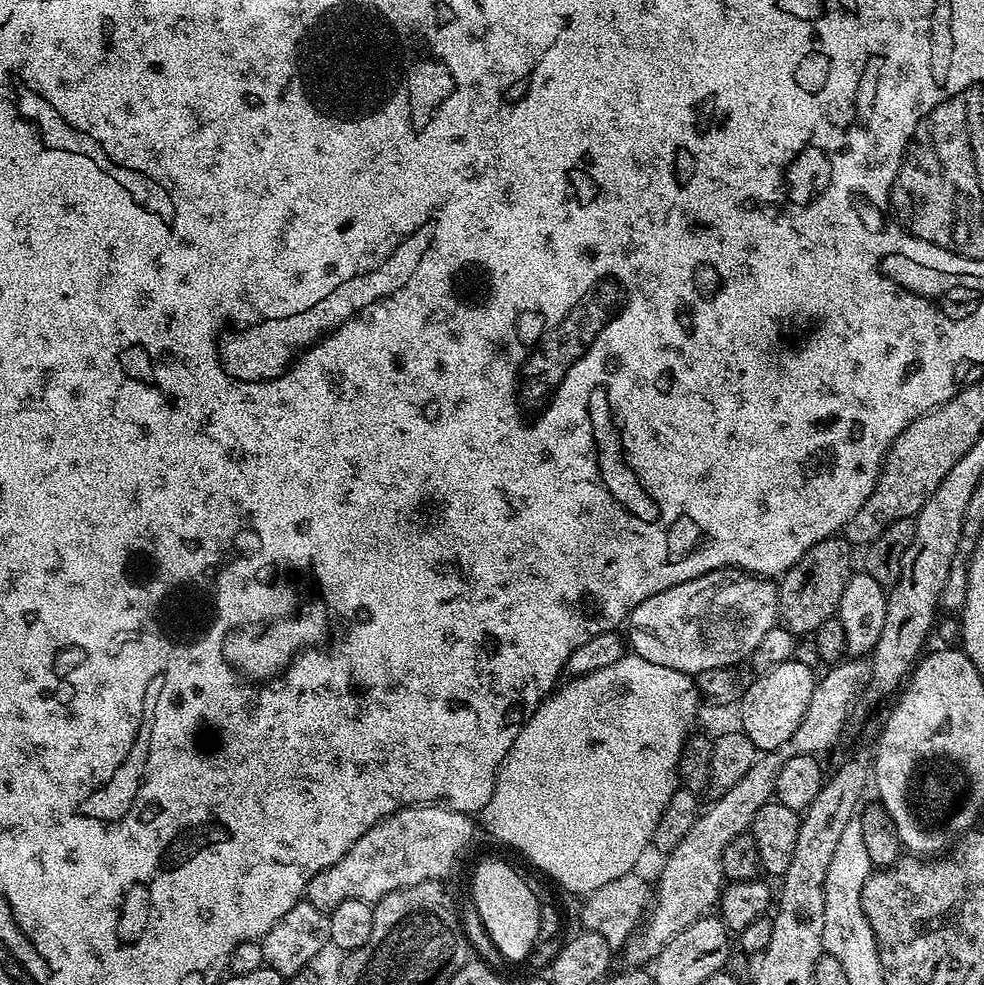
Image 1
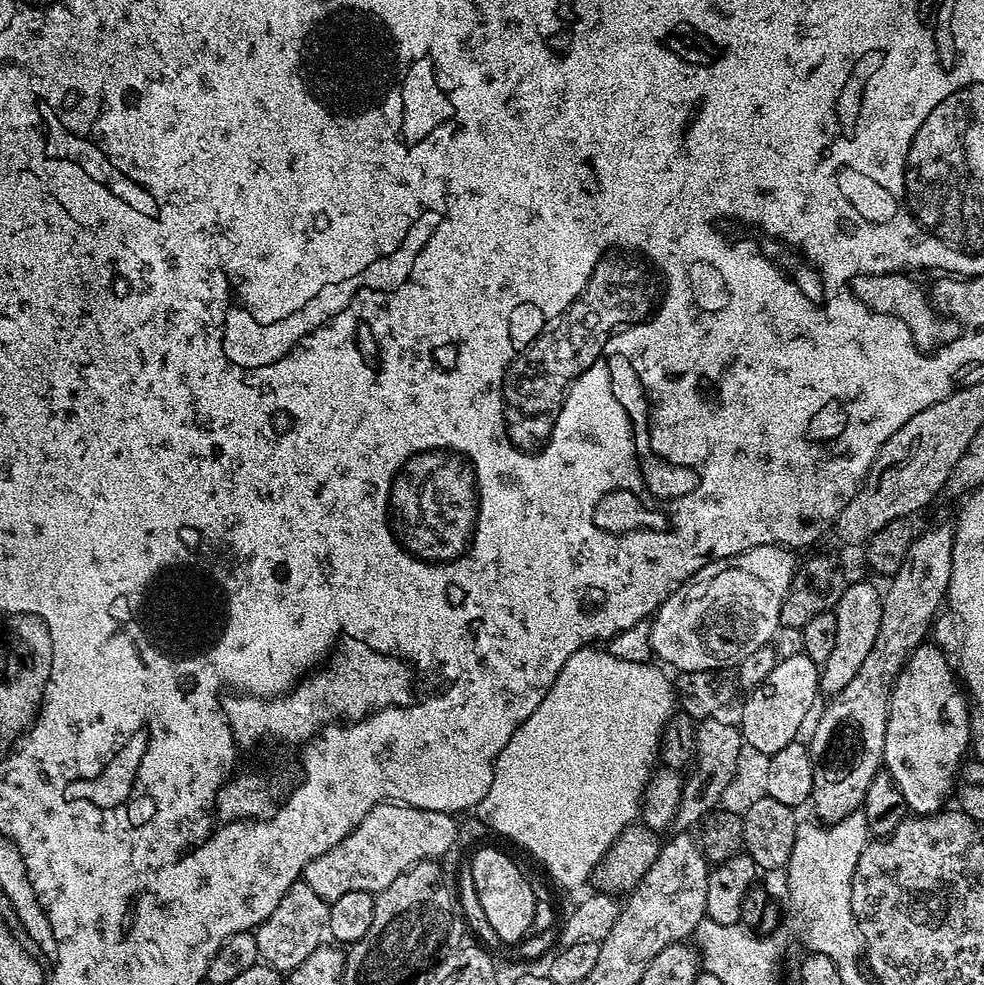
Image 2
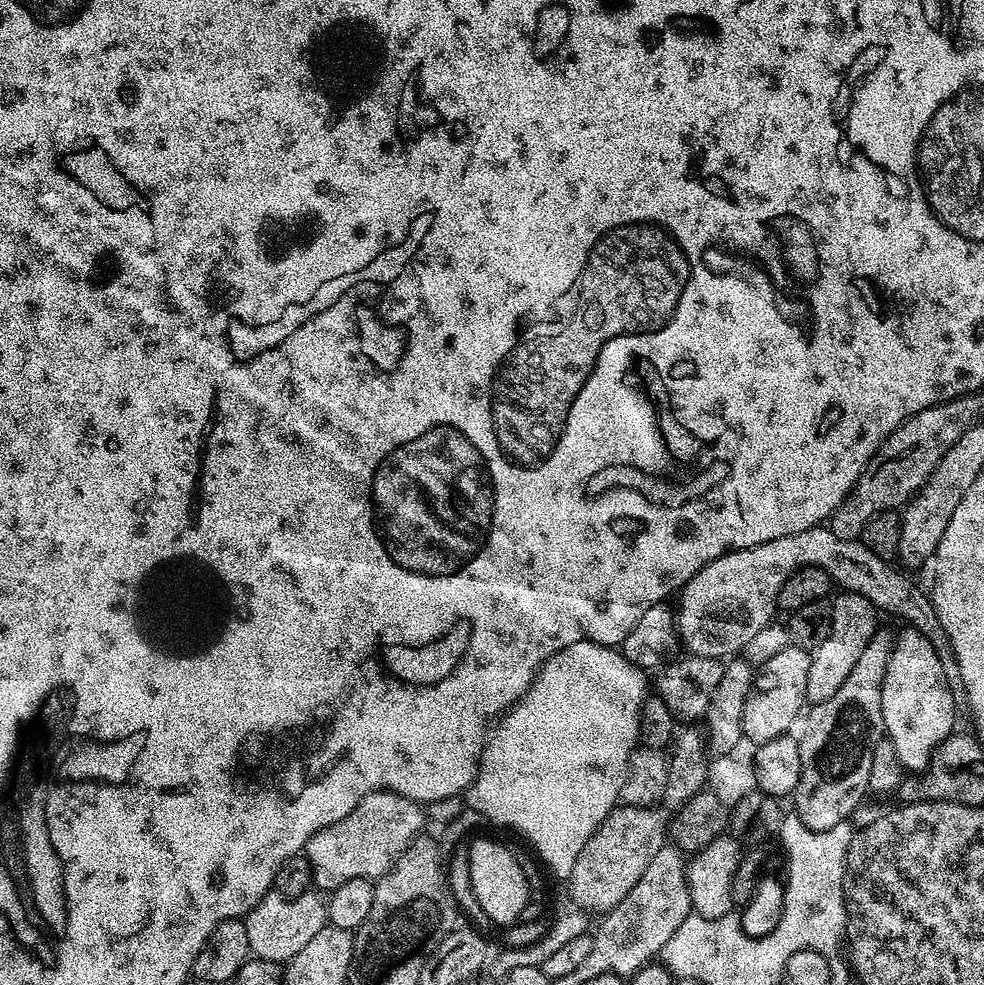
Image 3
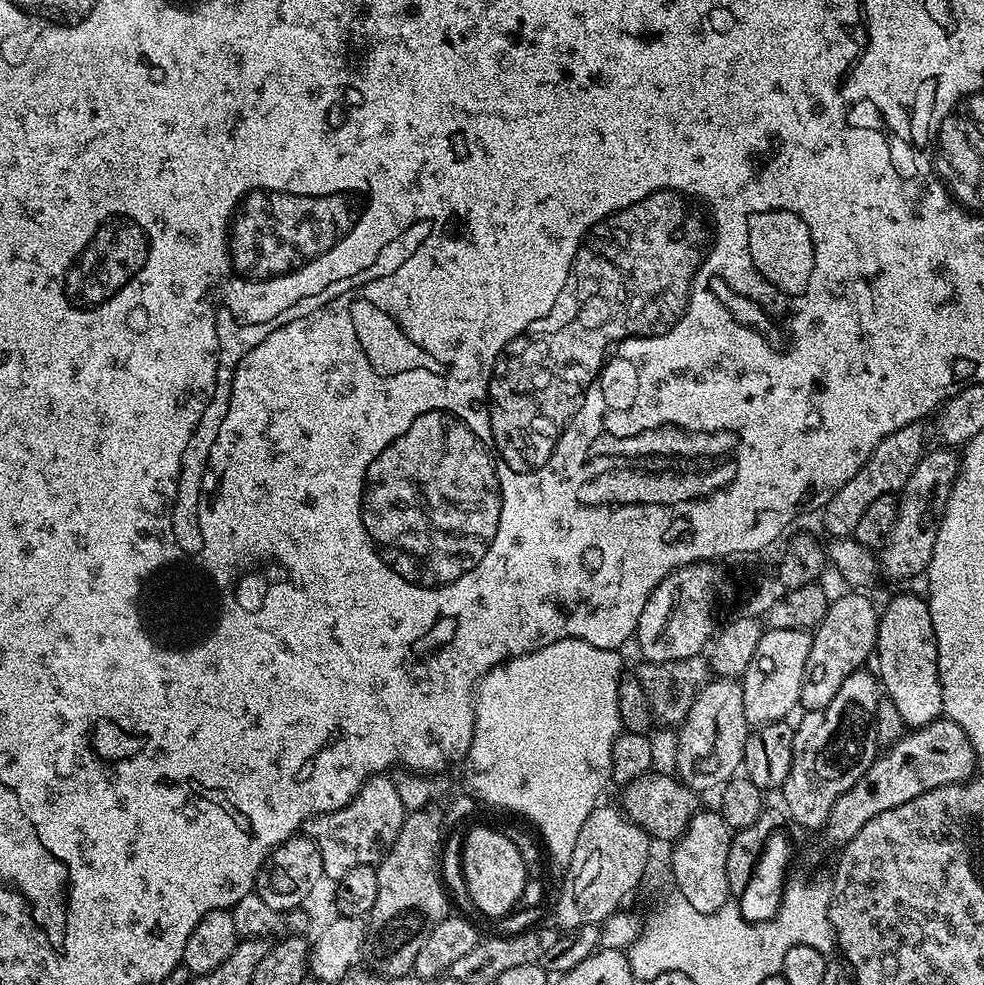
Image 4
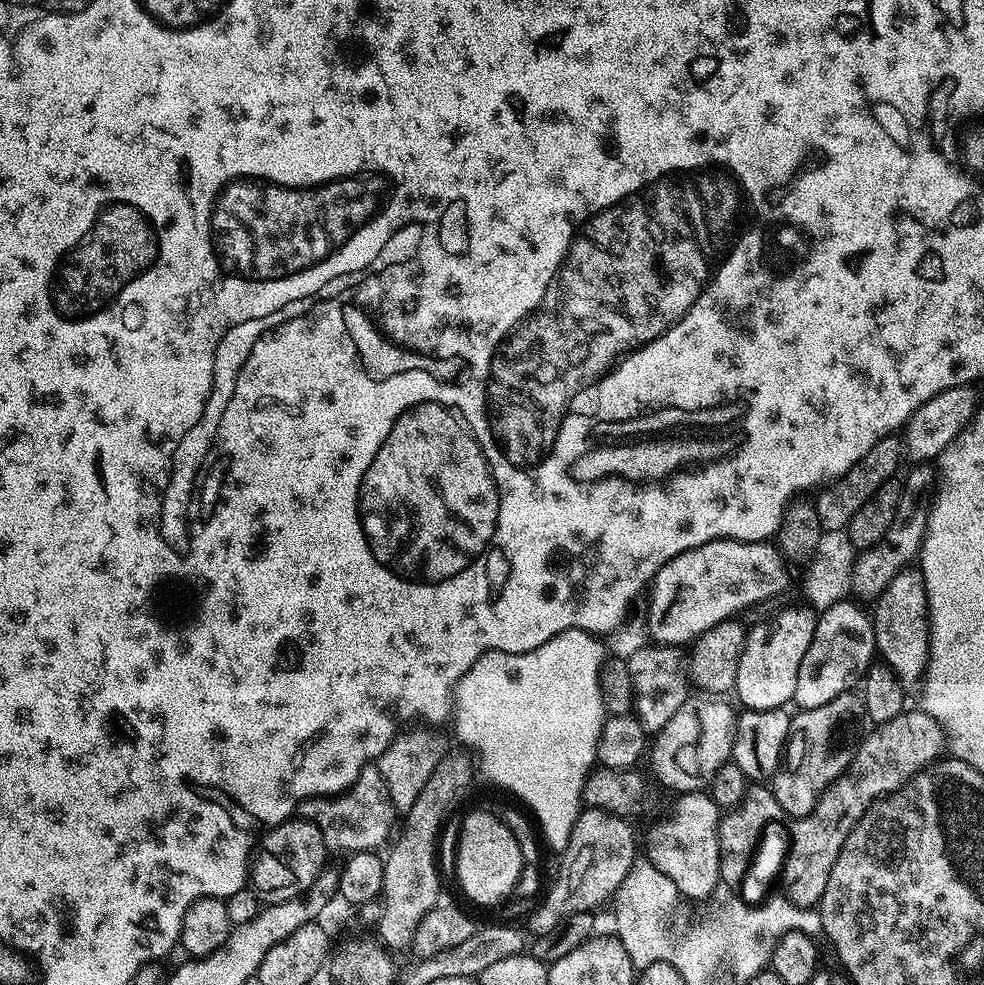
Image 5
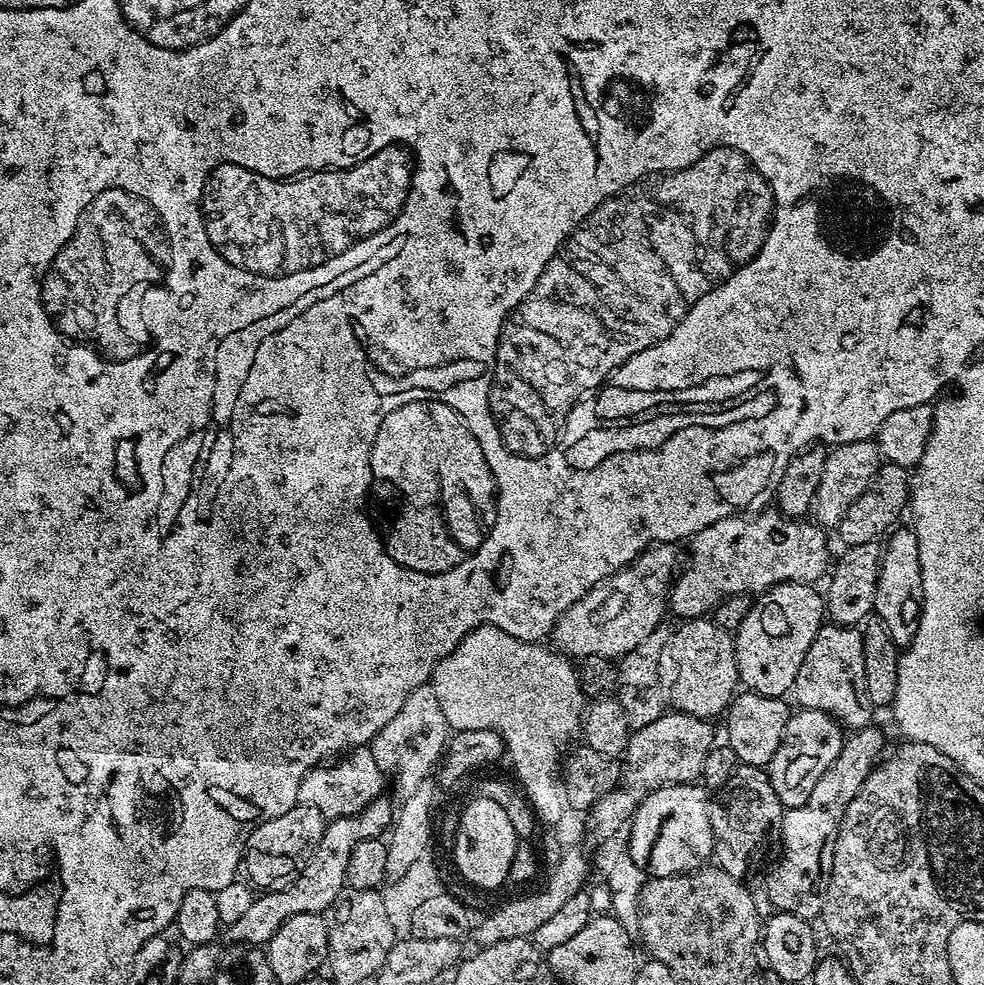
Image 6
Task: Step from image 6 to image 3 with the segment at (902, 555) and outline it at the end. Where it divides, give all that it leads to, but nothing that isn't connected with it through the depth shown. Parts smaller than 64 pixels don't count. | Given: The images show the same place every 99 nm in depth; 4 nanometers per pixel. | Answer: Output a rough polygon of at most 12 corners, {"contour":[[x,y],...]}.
{"contour":[[895,633],[882,718],[902,767],[920,774],[957,727],[931,642]]}

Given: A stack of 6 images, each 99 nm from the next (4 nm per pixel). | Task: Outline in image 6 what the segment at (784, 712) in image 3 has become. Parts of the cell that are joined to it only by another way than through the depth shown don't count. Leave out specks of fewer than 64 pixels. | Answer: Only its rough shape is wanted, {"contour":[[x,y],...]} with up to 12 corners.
{"contour":[[813,585],[753,599],[734,631],[740,684],[783,697],[826,620]]}

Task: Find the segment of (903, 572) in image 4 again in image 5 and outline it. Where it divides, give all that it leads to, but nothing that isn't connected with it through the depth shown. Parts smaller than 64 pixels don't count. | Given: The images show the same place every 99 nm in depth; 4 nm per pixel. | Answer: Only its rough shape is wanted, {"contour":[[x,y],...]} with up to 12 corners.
{"contour":[[938,476],[903,477],[884,539],[855,557],[850,592],[875,602],[919,557]]}

